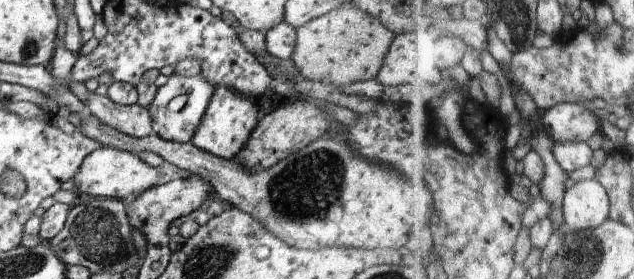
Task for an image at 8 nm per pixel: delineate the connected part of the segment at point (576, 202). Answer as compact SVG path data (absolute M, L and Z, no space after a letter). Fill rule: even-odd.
M597 177L576 182L564 202L570 231L600 227L612 215L612 198L606 184Z

